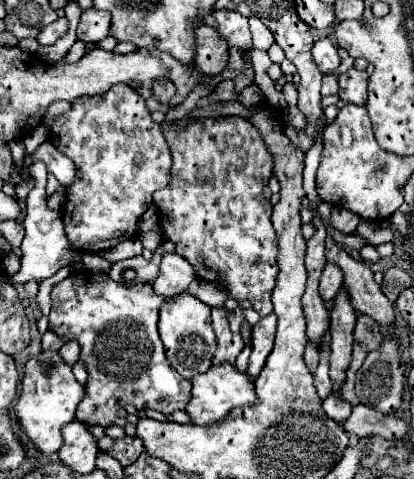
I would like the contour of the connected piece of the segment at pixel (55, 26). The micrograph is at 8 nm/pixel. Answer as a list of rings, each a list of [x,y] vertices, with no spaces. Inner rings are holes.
[[[59,18],[59,20],[55,20],[53,24],[41,28],[41,32],[37,34],[37,42],[39,42],[41,46],[51,46],[51,44],[55,44],[57,38],[61,38],[65,32],[67,32],[67,20],[65,20],[65,18]]]

